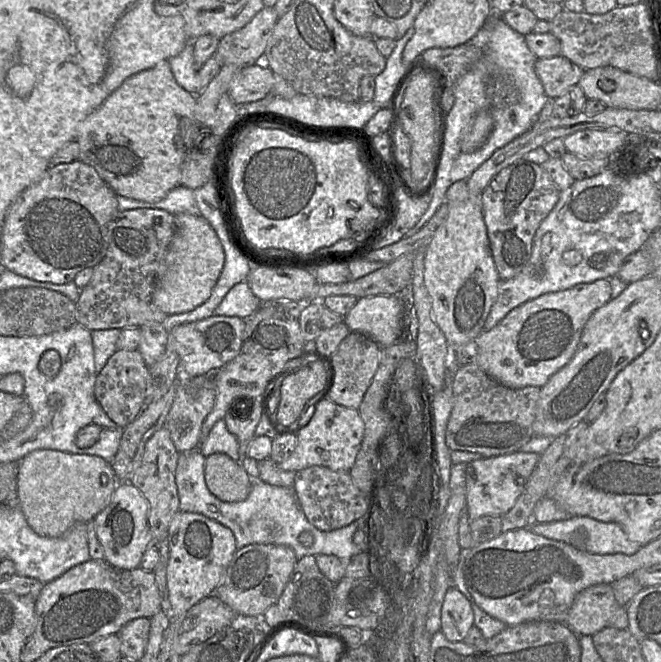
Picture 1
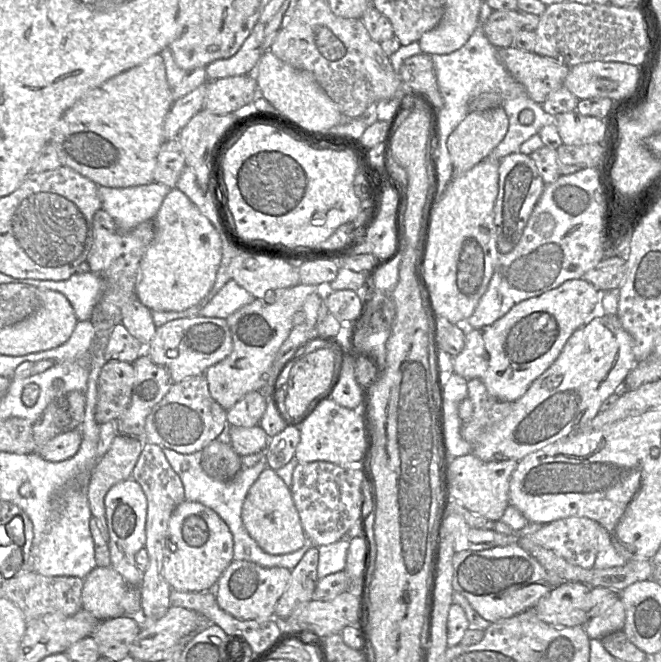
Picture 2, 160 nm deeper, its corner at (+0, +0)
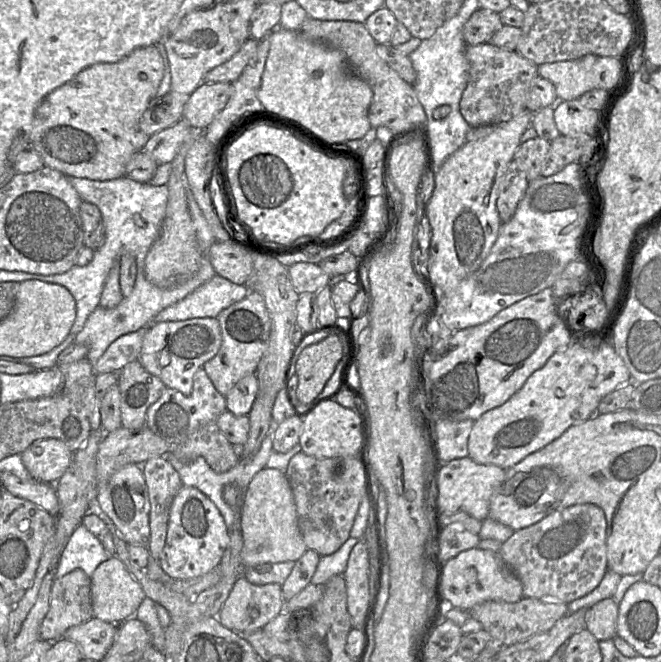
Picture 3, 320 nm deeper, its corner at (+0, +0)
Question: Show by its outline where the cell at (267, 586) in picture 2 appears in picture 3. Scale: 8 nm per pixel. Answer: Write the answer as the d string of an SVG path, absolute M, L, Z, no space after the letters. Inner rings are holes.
M241 575L235 581L217 617L227 629L249 634L263 629L284 611L284 602L282 585L256 585Z

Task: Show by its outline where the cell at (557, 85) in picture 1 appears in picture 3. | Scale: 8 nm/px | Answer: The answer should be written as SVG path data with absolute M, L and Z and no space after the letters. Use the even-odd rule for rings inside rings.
M491 43L467 45L469 79L460 101L460 112L471 127L498 125L523 111L533 80L539 75L537 64L517 51L506 50Z

